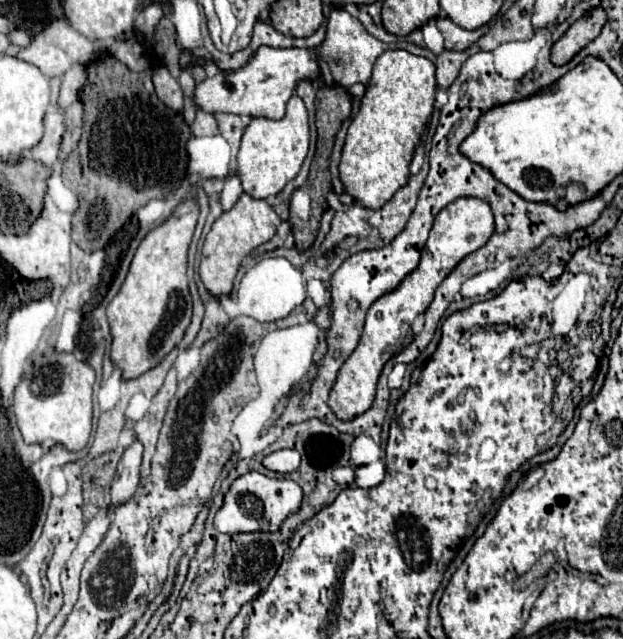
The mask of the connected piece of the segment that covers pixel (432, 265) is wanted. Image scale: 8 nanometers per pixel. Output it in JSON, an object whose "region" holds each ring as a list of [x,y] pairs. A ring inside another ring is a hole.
{"region":[[[458,198],[450,202],[436,216],[430,236],[422,248],[416,270],[412,270],[392,292],[382,294],[370,306],[360,342],[356,350],[350,354],[350,358],[338,370],[336,382],[330,390],[328,406],[340,420],[352,420],[352,416],[360,416],[372,406],[376,394],[376,382],[386,360],[390,360],[396,352],[400,352],[402,346],[408,346],[412,342],[414,334],[410,326],[414,318],[428,308],[438,284],[448,276],[448,272],[452,272],[452,268],[456,268],[456,264],[464,256],[482,248],[492,236],[492,232],[494,232],[492,210],[480,198]]]}

